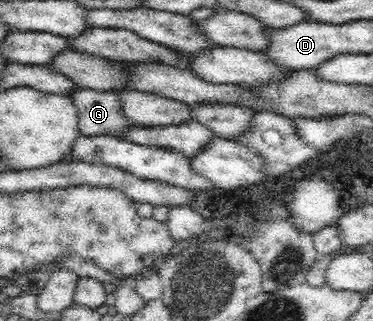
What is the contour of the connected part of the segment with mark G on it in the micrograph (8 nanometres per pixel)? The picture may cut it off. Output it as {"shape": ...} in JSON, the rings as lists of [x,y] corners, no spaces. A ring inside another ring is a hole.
{"shape":[[[80,87],[62,95],[68,96],[68,99],[74,103],[78,115],[78,130],[83,135],[119,137],[126,128],[134,125],[124,117],[120,99],[112,92]]]}

